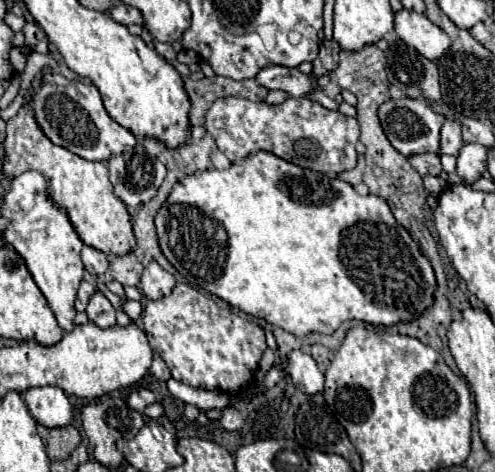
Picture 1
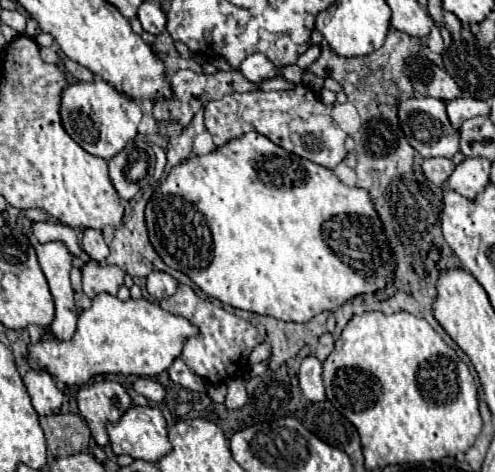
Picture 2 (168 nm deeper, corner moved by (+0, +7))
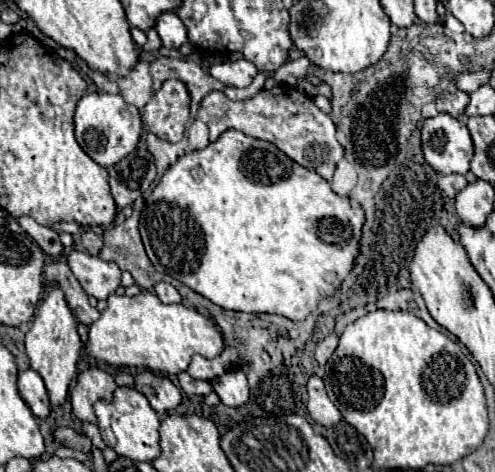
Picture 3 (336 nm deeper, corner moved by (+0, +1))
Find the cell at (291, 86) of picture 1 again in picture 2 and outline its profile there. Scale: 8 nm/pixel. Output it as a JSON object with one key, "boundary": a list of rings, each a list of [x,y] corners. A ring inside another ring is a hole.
{"boundary":[[[261,53],[249,55],[249,57],[239,65],[239,71],[241,71],[243,77],[249,79],[251,83],[261,83],[263,79],[279,77],[279,69],[277,69],[271,61],[267,61],[267,57],[263,57]]]}

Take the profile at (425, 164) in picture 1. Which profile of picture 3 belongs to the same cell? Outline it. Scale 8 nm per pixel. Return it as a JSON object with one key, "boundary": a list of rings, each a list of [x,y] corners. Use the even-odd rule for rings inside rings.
{"boundary":[[[437,175],[437,187],[447,195],[447,197],[455,197],[455,193],[459,189],[463,189],[467,185],[463,175]]]}

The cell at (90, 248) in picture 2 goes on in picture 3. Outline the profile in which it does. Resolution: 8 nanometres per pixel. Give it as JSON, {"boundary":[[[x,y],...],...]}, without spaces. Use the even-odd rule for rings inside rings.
{"boundary":[[[89,229],[89,231],[85,231],[85,233],[81,235],[81,245],[87,249],[89,255],[97,257],[99,251],[101,251],[101,247],[103,247],[103,239],[101,239],[99,235],[95,235],[95,233]]]}

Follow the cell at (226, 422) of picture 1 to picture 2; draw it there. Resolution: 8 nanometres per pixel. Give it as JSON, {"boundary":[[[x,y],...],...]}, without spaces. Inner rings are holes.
{"boundary":[[[229,379],[227,383],[227,397],[225,397],[225,405],[229,409],[241,409],[247,403],[247,389],[245,389],[245,381],[239,379]]]}

